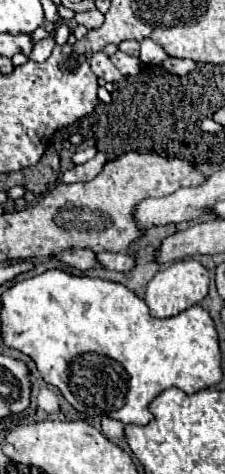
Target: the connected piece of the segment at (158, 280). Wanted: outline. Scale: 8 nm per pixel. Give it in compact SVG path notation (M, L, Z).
M193 258L177 260L171 266L167 266L165 270L159 270L151 278L151 282L147 284L145 302L155 318L171 318L171 316L177 316L179 312L187 310L189 306L195 306L197 302L201 302L207 296L207 288L209 288L209 274L201 262L197 262Z

